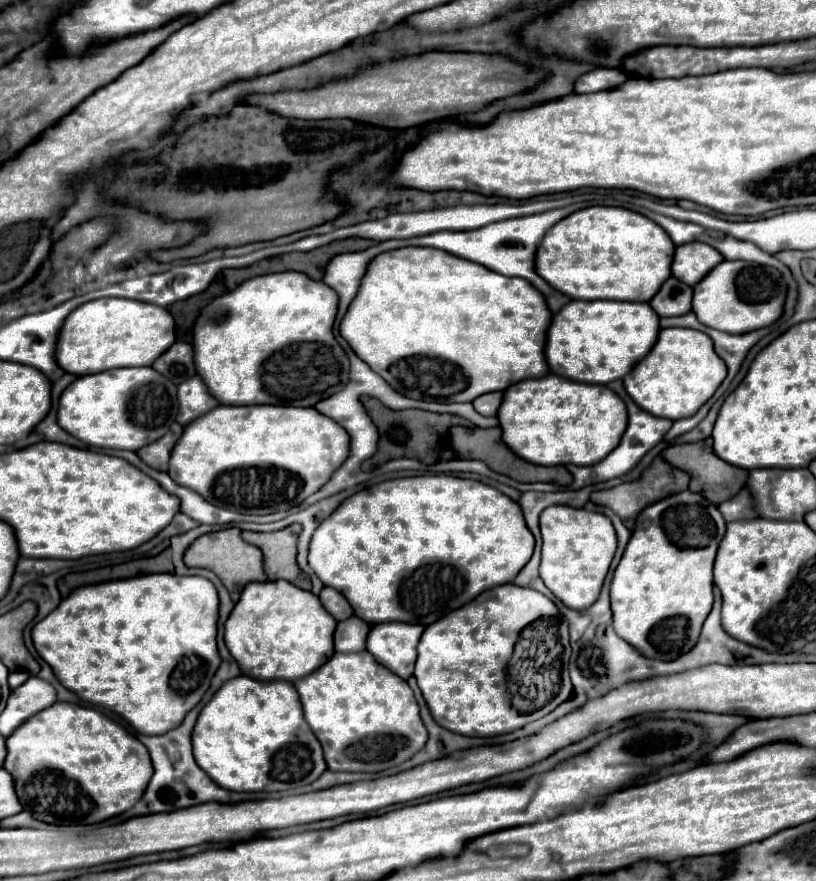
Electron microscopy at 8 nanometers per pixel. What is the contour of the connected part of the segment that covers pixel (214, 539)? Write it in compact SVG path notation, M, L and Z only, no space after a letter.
M230 527L230 529L222 529L216 533L208 533L198 537L190 549L184 553L184 563L188 567L202 567L202 569L210 569L214 571L220 581L226 585L226 589L230 591L232 599L238 601L240 591L252 583L252 581L266 581L264 569L262 569L262 551L258 551L258 547L248 545L242 537L240 537L240 529L238 527Z

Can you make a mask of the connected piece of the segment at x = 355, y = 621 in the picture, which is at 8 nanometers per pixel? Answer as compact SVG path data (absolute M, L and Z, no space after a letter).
M350 617L338 623L334 633L334 647L340 653L358 653L366 651L366 635L370 633L370 625L358 617Z

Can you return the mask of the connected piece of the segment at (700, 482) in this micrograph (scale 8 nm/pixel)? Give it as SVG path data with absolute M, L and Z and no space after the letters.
M712 439L690 443L690 445L670 445L662 451L662 459L666 459L672 467L686 471L692 481L690 481L690 491L700 493L708 499L708 503L720 505L722 501L728 501L740 493L740 489L746 485L748 471L734 467L722 459L718 459L712 451Z

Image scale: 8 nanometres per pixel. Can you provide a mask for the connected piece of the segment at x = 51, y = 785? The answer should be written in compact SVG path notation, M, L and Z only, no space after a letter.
M54 703L52 707L48 707L46 711L40 711L38 715L34 715L32 719L28 719L22 727L18 727L8 739L6 739L6 747L8 747L8 757L4 763L4 769L12 775L14 779L14 787L16 787L16 795L24 807L24 811L28 811L32 817L36 819L44 819L50 825L96 825L102 823L110 817L116 817L128 809L132 809L136 805L136 801L140 801L142 791L146 791L146 783L150 781L150 775L154 773L152 763L150 763L150 755L146 751L146 747L134 737L130 735L122 725L118 725L116 721L112 721L108 715L92 709L92 707L82 707L76 703Z

